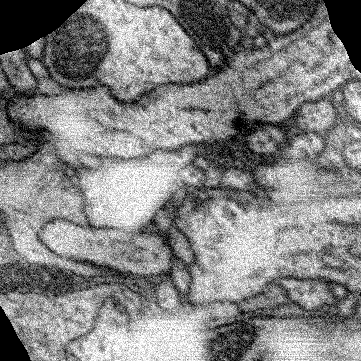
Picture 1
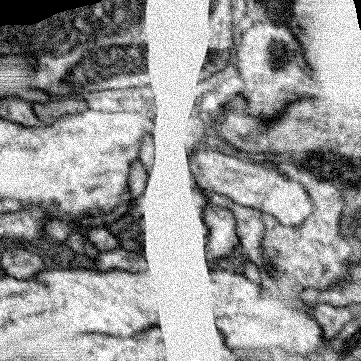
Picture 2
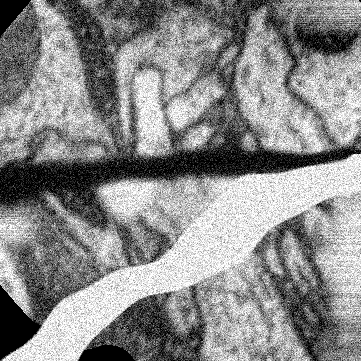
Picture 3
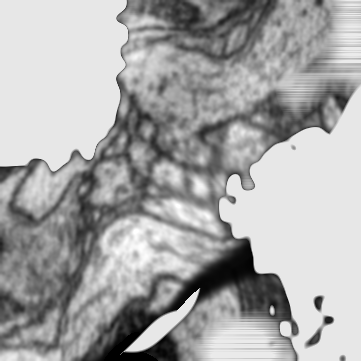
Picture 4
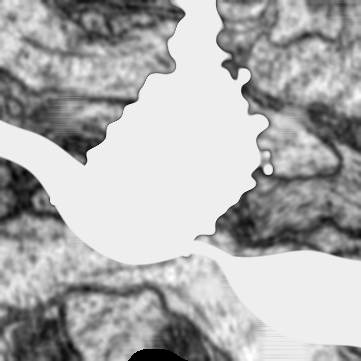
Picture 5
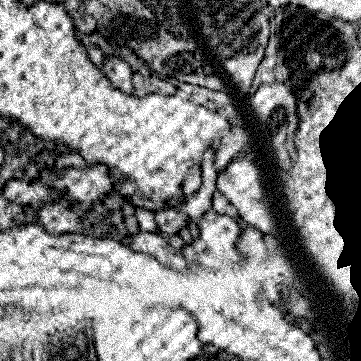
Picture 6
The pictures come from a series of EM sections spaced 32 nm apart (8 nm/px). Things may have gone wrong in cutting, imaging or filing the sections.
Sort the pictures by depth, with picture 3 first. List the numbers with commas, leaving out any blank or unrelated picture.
3, 1, 2, 6, 4, 5

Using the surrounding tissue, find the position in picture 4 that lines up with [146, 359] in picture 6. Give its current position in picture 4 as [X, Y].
[199, 335]

